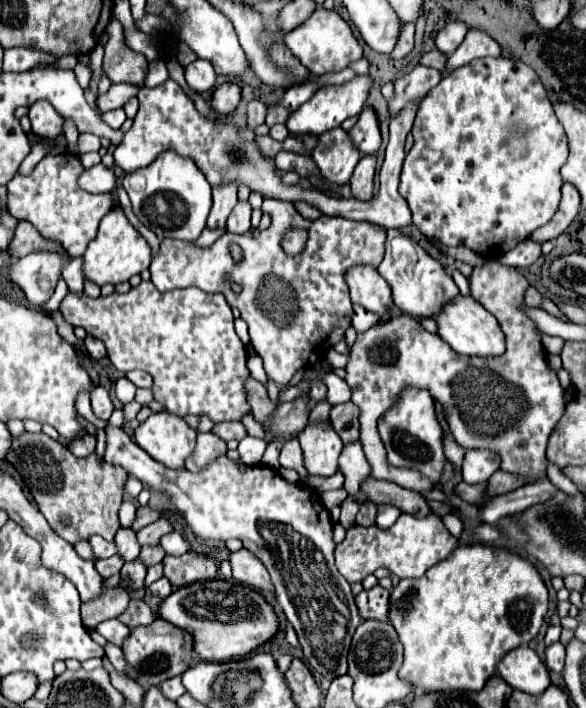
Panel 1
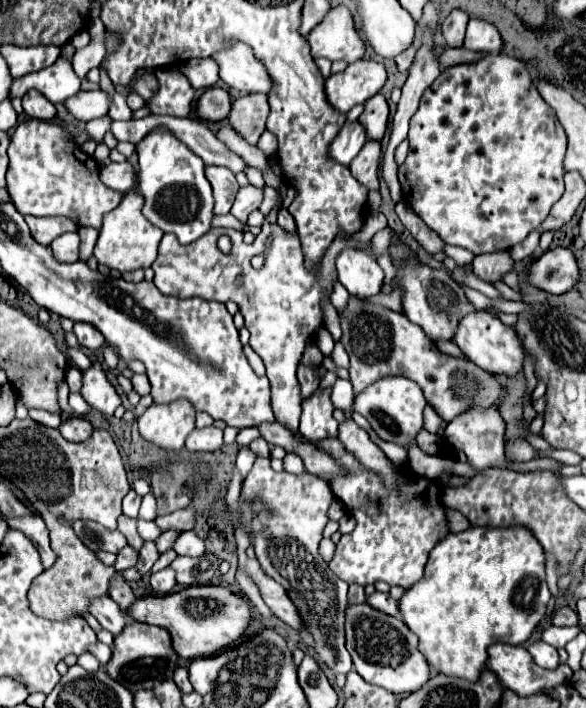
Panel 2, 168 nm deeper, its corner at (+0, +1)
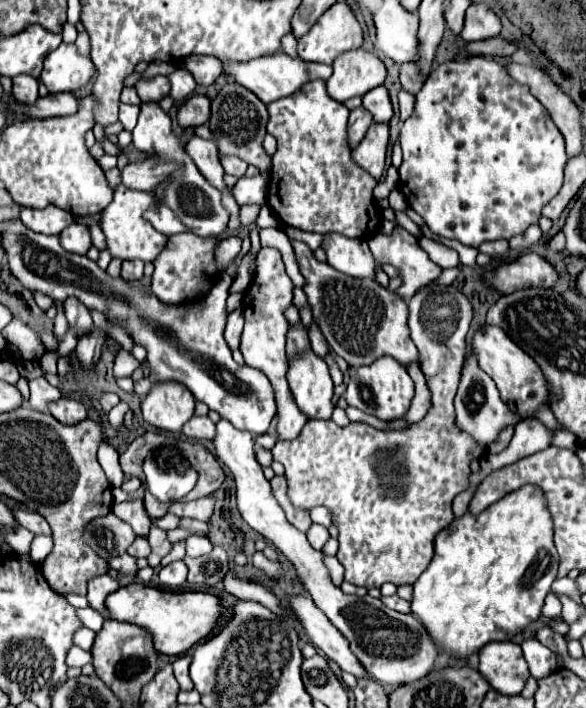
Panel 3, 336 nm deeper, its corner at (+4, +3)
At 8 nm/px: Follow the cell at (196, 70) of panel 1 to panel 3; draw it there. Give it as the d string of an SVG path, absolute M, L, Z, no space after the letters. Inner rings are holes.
M189 56L183 58L183 68L187 68L197 84L209 86L217 80L217 76L223 72L221 68L221 60L213 58L213 56Z

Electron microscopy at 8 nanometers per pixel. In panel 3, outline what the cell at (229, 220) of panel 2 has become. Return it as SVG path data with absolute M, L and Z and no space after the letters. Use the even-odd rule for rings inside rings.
M243 206L239 210L239 220L241 220L241 226L249 226L253 224L253 220L257 218L257 212L259 212L261 206Z

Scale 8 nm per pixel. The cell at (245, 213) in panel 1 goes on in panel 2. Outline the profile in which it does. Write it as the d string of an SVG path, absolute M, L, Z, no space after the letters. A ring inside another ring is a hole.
M245 186L245 188L239 188L237 192L237 198L235 198L235 204L231 208L231 214L241 220L241 222L247 222L247 216L249 212L257 210L263 202L263 188L255 188L255 186Z

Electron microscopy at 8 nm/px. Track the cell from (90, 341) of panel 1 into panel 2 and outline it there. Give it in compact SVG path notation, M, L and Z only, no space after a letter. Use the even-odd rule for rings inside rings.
M75 322L73 334L77 336L79 344L89 348L89 350L97 350L105 344L105 338L101 336L101 332L97 328L93 328L91 324L85 324L85 322Z

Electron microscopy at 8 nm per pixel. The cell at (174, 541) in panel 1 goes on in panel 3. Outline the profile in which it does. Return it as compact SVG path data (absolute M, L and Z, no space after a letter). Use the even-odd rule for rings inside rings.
M189 536L185 540L185 544L187 544L187 556L191 556L191 558L205 556L205 554L209 554L213 550L211 542L205 536Z

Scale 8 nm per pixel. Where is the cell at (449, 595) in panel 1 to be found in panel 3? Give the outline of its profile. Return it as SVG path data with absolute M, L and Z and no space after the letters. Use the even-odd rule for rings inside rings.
M523 486L483 510L479 516L467 512L439 532L435 538L435 556L429 568L417 578L417 584L413 584L411 614L421 620L429 638L433 638L441 652L465 660L485 644L507 640L507 636L519 634L527 624L539 618L543 598L556 579L558 566L559 556L553 546L553 522L543 492L537 486Z

